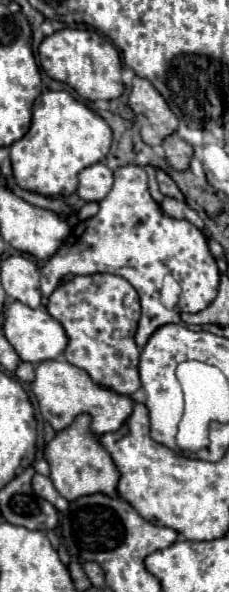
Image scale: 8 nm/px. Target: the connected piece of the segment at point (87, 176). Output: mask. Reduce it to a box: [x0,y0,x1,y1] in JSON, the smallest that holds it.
[78,163,114,201]

